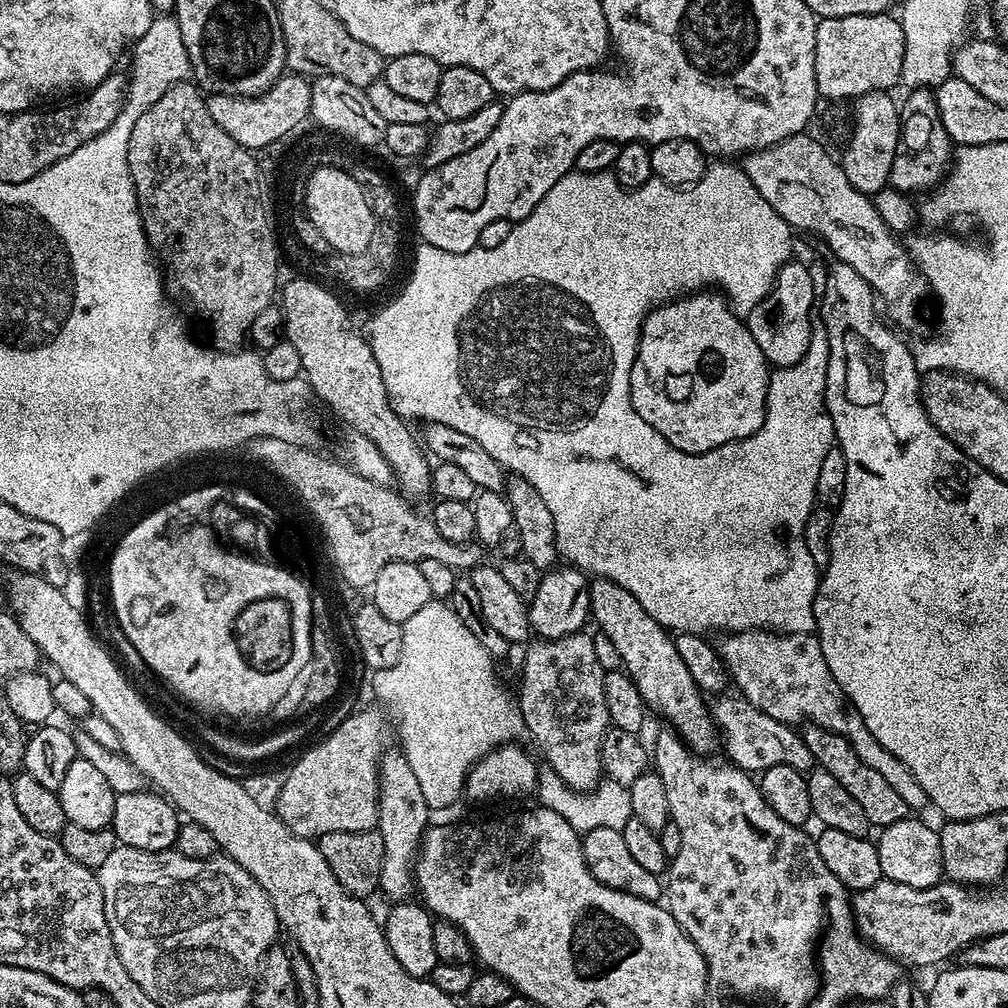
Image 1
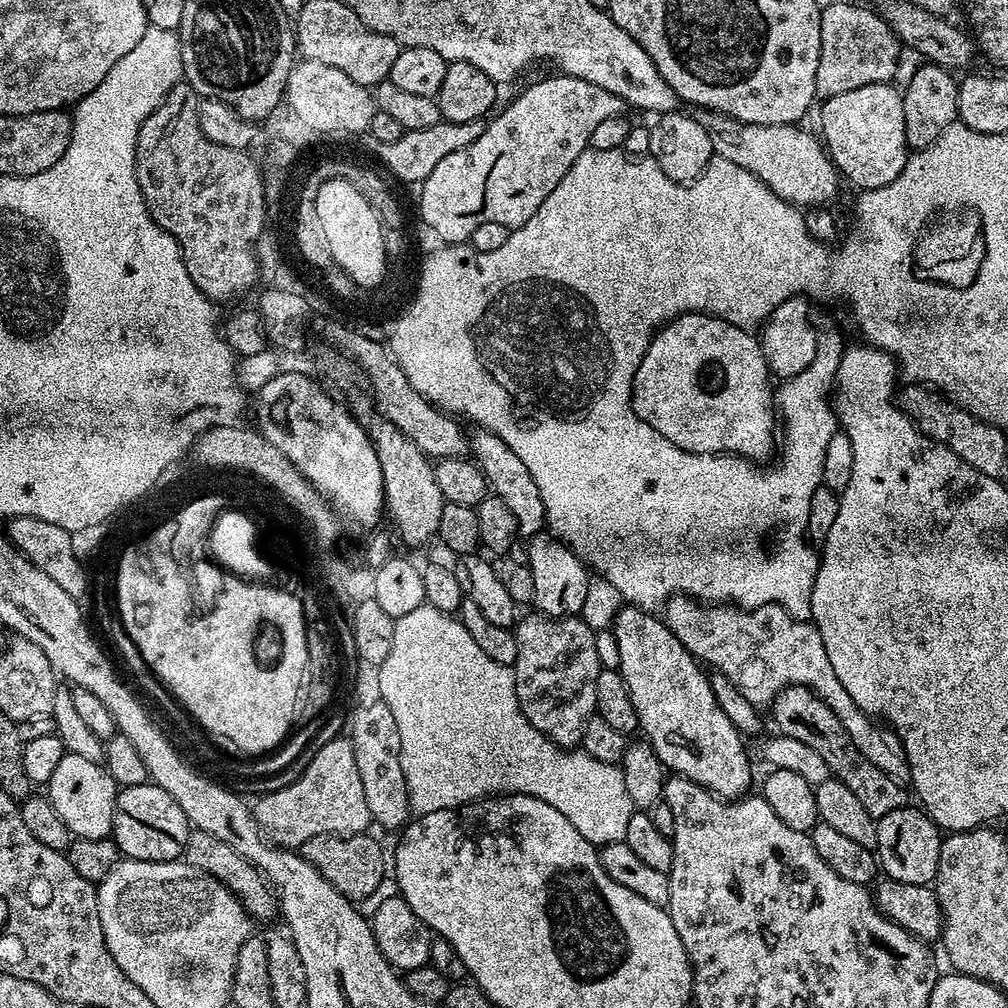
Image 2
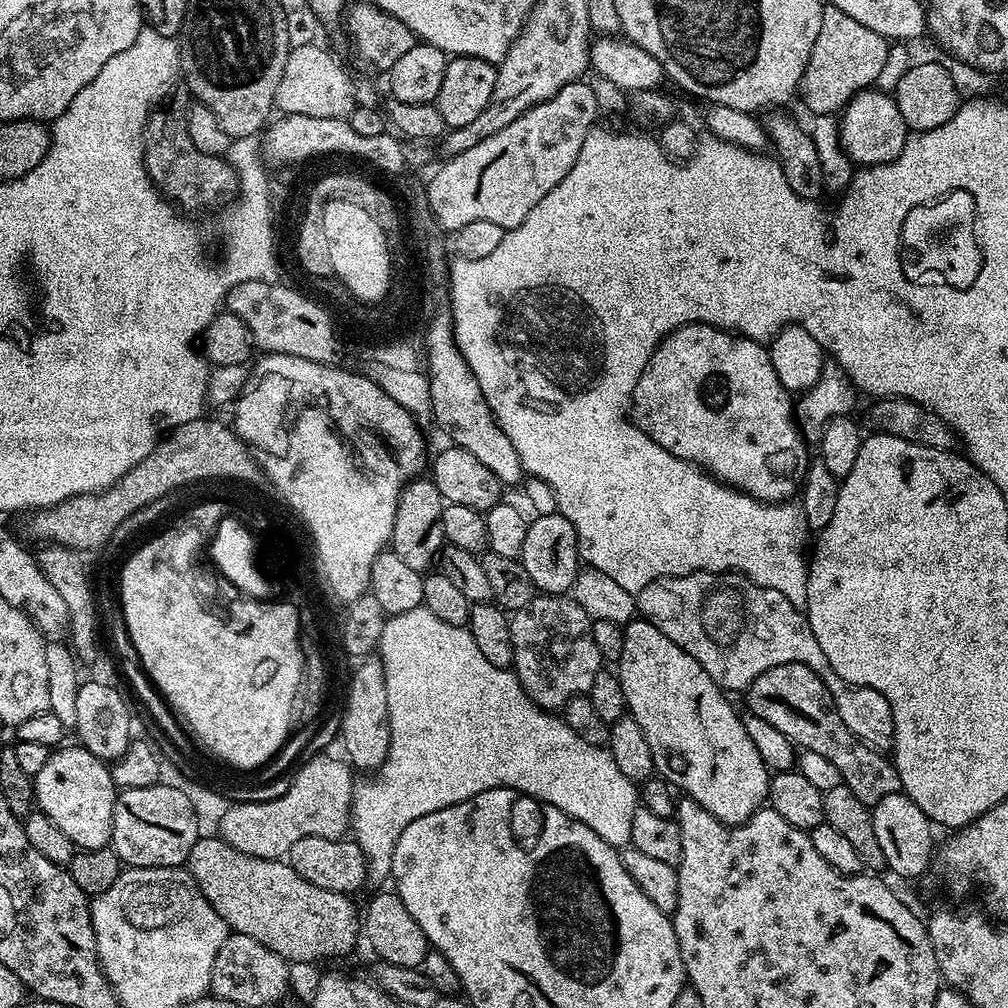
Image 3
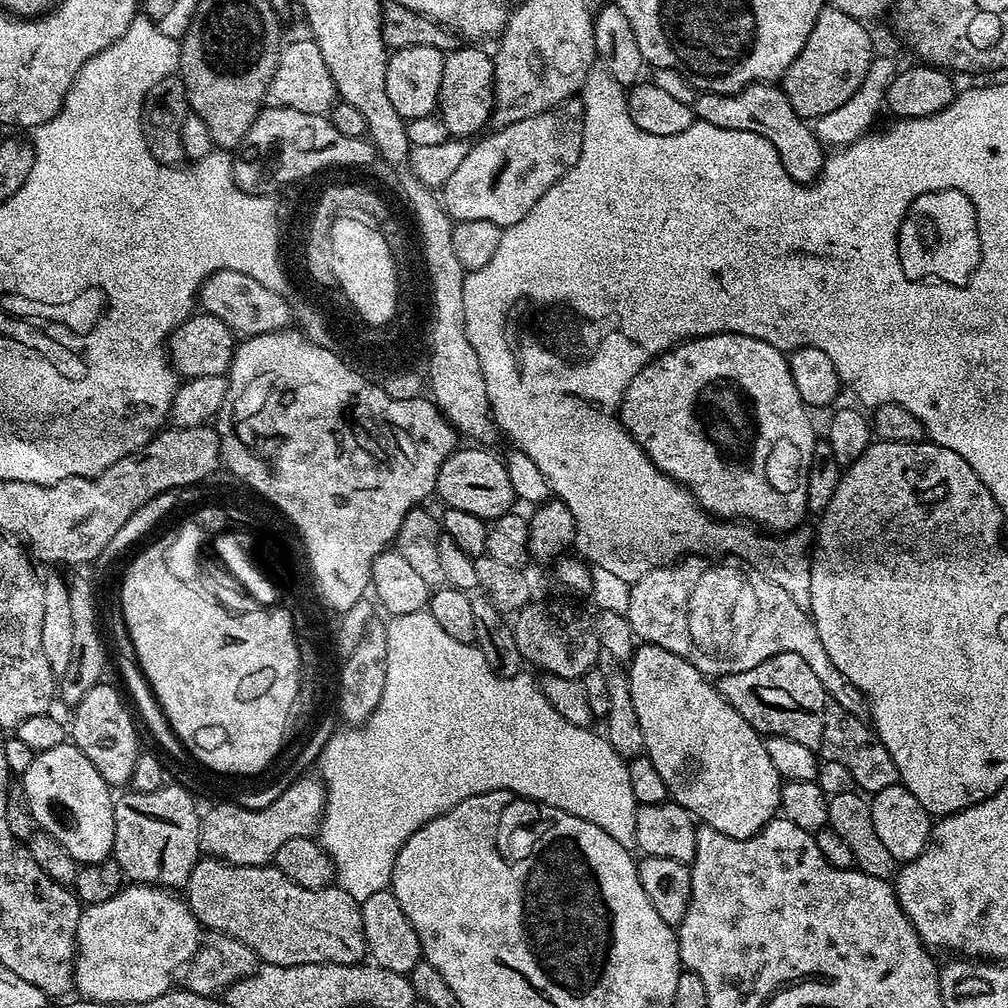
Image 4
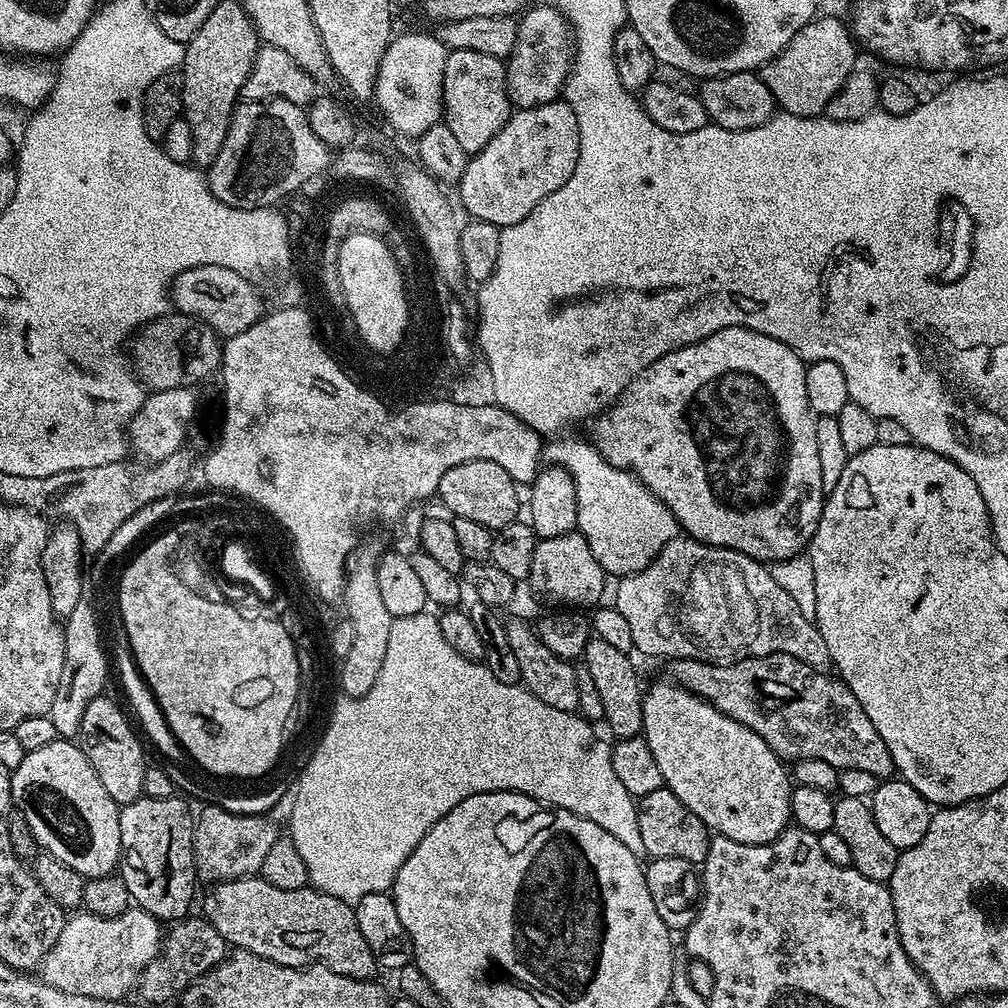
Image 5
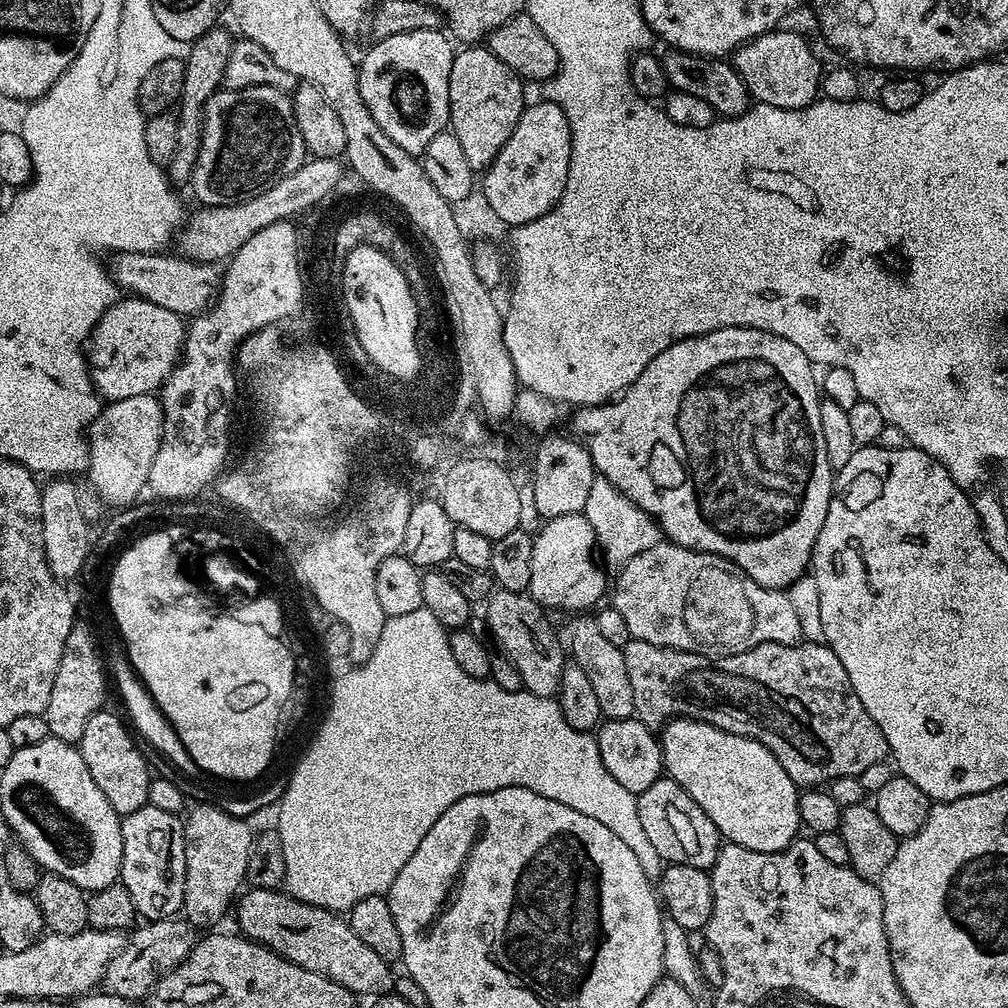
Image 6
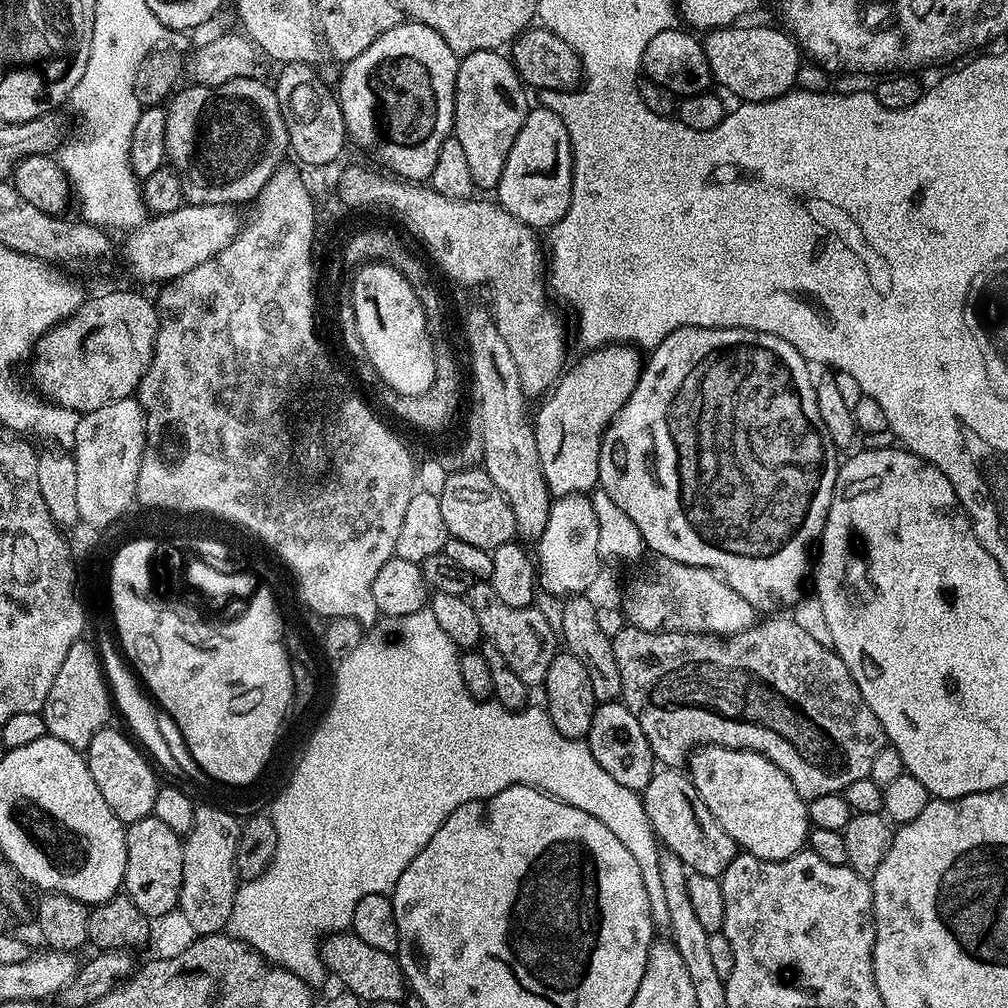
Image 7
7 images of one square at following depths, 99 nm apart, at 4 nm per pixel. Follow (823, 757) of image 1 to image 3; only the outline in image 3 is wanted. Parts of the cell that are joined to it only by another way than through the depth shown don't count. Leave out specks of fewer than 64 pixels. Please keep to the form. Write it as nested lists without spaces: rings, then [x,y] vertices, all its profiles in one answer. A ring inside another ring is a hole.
[[[779,664],[766,670],[746,690],[748,709],[751,715],[766,718],[770,726],[782,730],[797,749],[823,754],[829,762],[834,762],[840,771],[840,779],[854,795],[869,806],[882,802],[890,794],[901,791],[900,779],[895,763],[888,760],[883,751],[859,740],[842,722],[842,714],[834,706],[830,690],[810,670],[810,666],[801,664]]]

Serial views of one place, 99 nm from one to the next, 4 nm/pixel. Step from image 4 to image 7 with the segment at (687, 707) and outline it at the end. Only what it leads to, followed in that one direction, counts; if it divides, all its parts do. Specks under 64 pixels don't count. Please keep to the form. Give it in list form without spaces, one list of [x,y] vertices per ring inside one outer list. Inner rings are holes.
[[[706,744],[689,755],[686,772],[706,802],[706,810],[734,838],[737,849],[763,860],[785,860],[807,845],[807,803],[796,793],[790,778],[761,752]]]

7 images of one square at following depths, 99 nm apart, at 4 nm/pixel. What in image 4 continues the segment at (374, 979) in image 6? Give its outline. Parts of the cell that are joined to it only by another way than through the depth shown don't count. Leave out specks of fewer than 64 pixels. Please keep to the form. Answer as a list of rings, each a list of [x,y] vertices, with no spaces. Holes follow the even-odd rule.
[[[215,858],[197,860],[186,885],[186,903],[205,929],[238,938],[263,963],[359,964],[365,959],[361,901],[338,886],[298,886],[274,866],[242,866]]]

